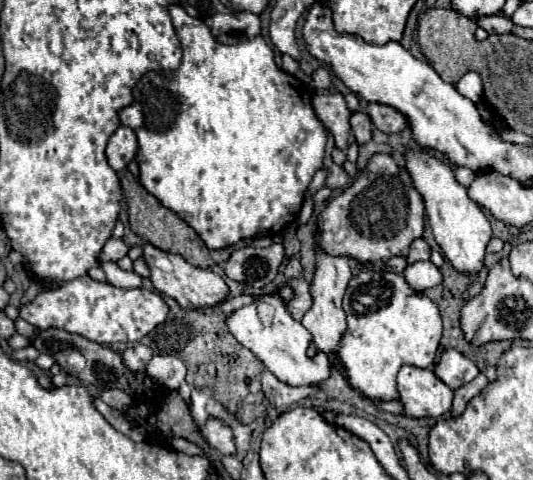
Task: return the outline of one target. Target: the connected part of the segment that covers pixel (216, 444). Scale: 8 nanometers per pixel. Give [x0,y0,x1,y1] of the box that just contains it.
[200,419,236,455]

